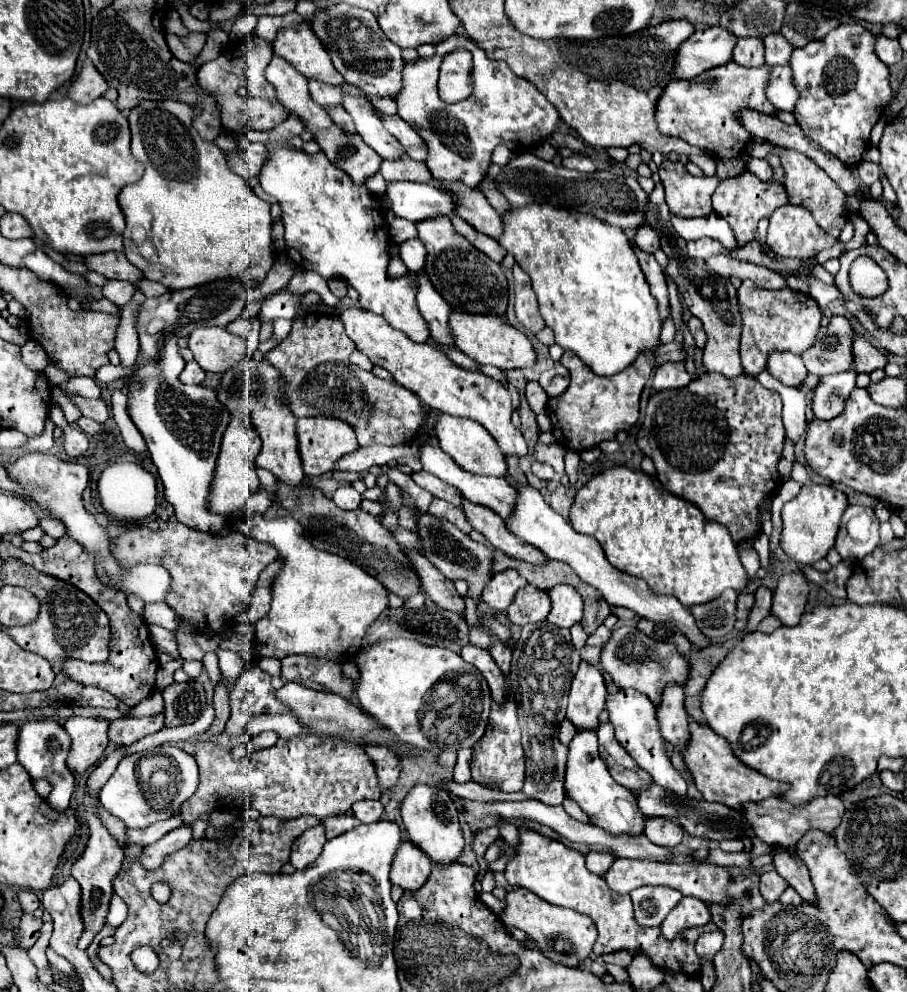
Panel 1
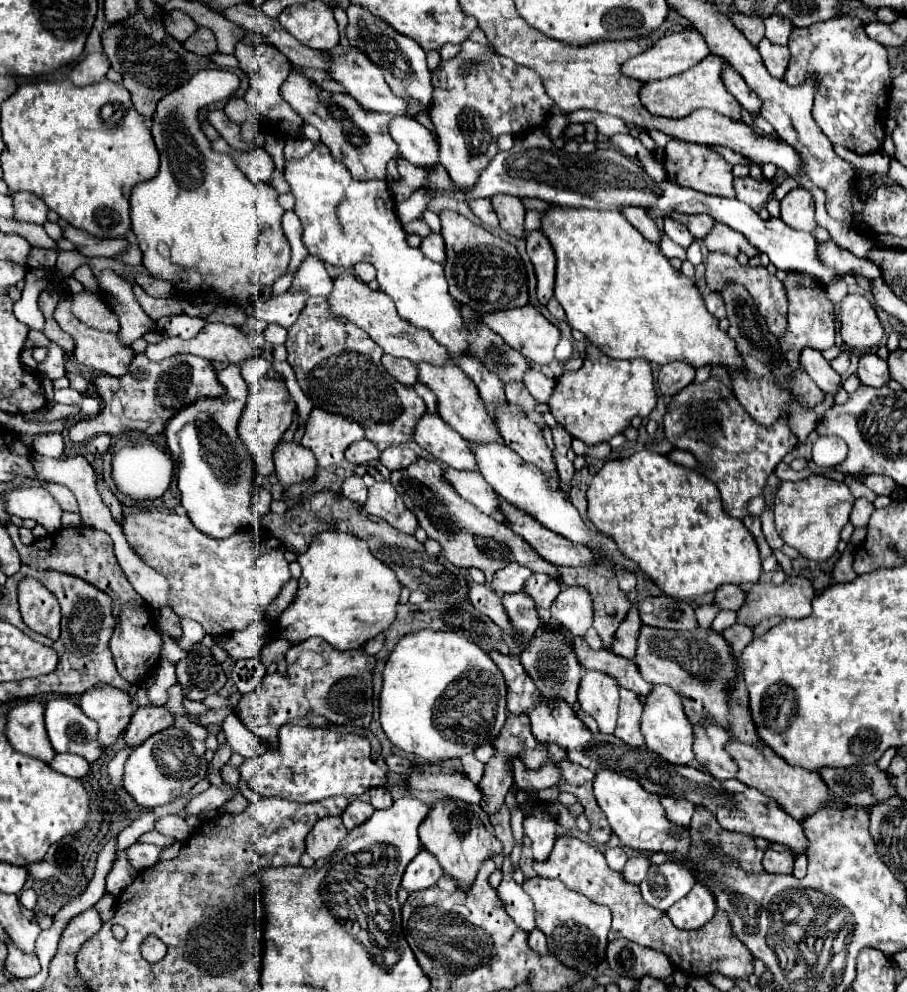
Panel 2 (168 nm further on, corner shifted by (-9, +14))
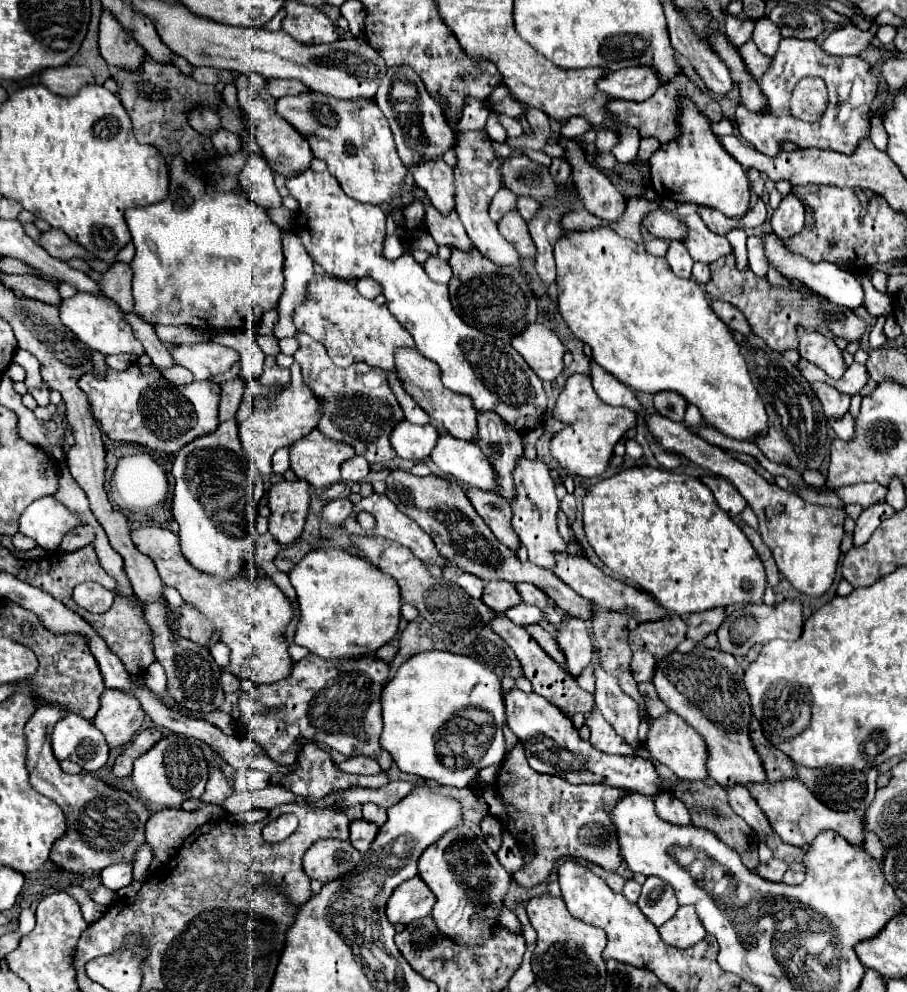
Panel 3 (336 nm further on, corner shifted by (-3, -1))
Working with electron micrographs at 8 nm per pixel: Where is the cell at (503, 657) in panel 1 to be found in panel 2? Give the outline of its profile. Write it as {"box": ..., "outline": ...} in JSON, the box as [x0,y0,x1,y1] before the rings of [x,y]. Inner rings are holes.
{"box":[502,591,540,633],"outline":[[[518,591],[512,595],[504,595],[502,601],[506,605],[512,625],[520,633],[536,633],[536,629],[540,627],[540,617],[538,617],[538,609],[534,605],[534,599],[528,593]]]}

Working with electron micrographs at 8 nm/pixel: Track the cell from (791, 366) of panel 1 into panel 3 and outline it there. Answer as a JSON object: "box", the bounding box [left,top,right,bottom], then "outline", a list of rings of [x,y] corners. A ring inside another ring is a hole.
{"box":[812,382,850,416],"outline":[[[812,382],[812,390],[816,392],[818,400],[822,402],[826,416],[842,416],[850,408],[850,396],[844,396],[842,392],[836,392],[834,386],[824,382]]]}

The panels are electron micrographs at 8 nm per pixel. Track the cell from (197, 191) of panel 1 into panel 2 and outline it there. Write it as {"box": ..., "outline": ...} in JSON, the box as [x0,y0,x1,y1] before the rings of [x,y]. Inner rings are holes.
{"box":[130,69,290,303],"outline":[[[202,69],[198,73],[194,73],[194,77],[180,89],[168,93],[166,97],[160,99],[158,103],[158,109],[156,109],[156,117],[152,119],[152,137],[156,141],[156,147],[158,147],[158,153],[160,153],[160,171],[154,179],[150,181],[144,181],[140,185],[136,185],[132,189],[132,197],[130,197],[130,217],[132,217],[132,231],[138,239],[138,245],[142,249],[142,265],[144,269],[156,277],[156,279],[164,279],[164,281],[170,281],[174,285],[176,291],[186,291],[182,295],[206,295],[206,293],[214,293],[214,295],[220,295],[224,297],[226,301],[234,301],[234,303],[254,303],[258,297],[254,297],[256,293],[260,293],[264,287],[272,285],[278,277],[282,277],[286,271],[288,271],[288,263],[290,263],[290,243],[282,231],[282,215],[284,215],[284,209],[278,205],[278,193],[276,189],[270,185],[270,183],[254,183],[250,181],[236,165],[234,165],[234,159],[230,155],[218,155],[212,151],[212,145],[210,141],[206,139],[206,135],[202,133],[200,129],[200,123],[196,119],[196,113],[200,107],[204,105],[210,105],[210,103],[216,103],[216,101],[222,101],[222,99],[228,99],[232,95],[232,91],[236,91],[240,85],[238,77],[230,71],[224,71],[224,69]]]}

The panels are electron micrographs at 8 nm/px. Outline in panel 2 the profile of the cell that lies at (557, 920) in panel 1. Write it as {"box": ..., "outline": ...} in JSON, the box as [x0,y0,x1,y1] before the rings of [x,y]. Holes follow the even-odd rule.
{"box":[524,877,610,975],"outline":[[[534,877],[524,881],[524,891],[532,897],[536,907],[536,925],[548,939],[548,953],[554,955],[562,965],[576,969],[578,973],[592,975],[602,959],[606,957],[608,931],[610,931],[610,909],[592,903],[588,897],[570,891],[558,879]]]}

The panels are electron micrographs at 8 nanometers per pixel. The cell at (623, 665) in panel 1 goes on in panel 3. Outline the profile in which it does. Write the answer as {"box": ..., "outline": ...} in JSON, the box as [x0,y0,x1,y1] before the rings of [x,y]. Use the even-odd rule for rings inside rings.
{"box":[652,646,766,786],"outline":[[[696,646],[694,650],[680,654],[680,660],[674,656],[656,658],[656,674],[652,678],[658,698],[704,738],[708,748],[708,776],[722,786],[746,786],[750,782],[766,780],[762,762],[748,738],[748,720],[752,718],[752,712],[742,676],[744,668],[734,660],[732,654],[724,654],[716,648],[712,650]]]}

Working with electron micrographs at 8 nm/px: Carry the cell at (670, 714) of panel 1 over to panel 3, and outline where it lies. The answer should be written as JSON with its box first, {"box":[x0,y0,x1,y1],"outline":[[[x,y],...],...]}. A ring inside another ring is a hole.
{"box":[724,786,774,838],"outline":[[[728,786],[724,788],[728,792],[728,802],[732,806],[732,810],[746,820],[746,824],[762,838],[770,838],[774,832],[766,820],[766,816],[762,814],[762,810],[758,808],[758,804],[754,802],[754,798],[748,794],[748,790],[744,786]]]}

